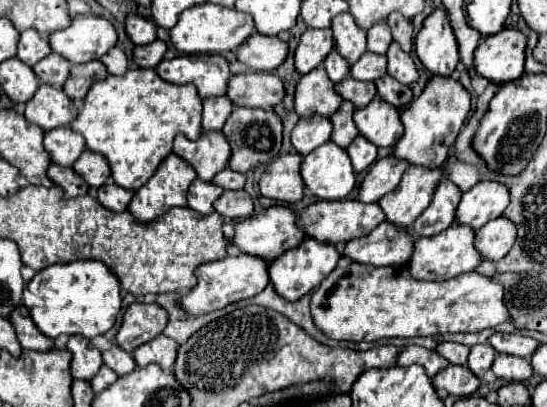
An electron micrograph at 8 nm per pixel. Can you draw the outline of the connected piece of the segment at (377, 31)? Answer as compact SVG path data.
M386 21L374 23L368 31L368 51L378 53L378 55L386 55L388 45L392 43L392 35L390 35L390 27L386 25Z

